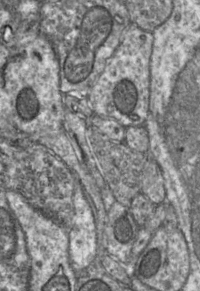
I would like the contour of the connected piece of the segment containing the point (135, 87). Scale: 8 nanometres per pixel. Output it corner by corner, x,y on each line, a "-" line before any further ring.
130,23
120,44
104,71
99,75
88,95
94,112
108,119
114,119
124,127
141,126
149,112
150,60
153,48
153,34

